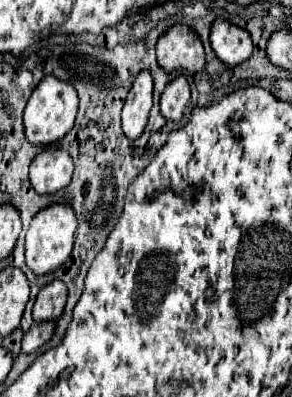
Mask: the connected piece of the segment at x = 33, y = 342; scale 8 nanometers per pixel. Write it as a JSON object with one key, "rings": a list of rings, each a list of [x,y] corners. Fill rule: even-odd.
{"rings":[[[33,322],[33,326],[23,334],[23,340],[21,340],[21,350],[25,354],[37,350],[39,346],[43,346],[51,334],[53,334],[53,328],[55,328],[55,322]]]}

